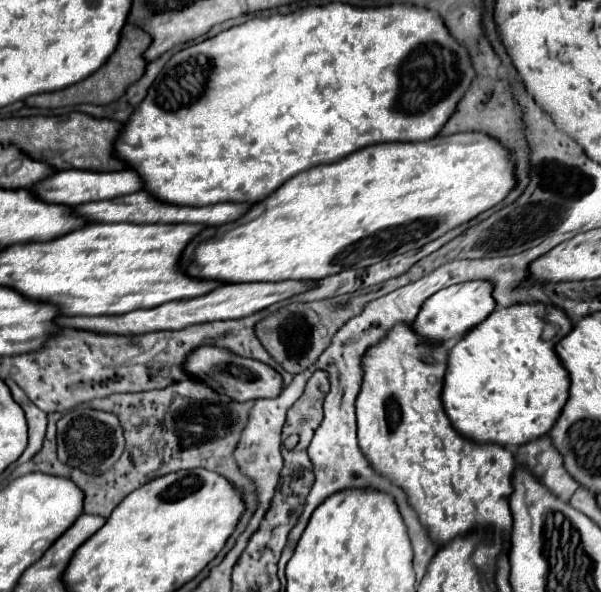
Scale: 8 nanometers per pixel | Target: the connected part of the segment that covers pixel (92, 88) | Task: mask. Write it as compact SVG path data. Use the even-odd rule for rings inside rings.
M129 23L123 27L123 33L121 33L121 41L119 41L119 47L117 51L109 57L109 61L99 69L95 71L93 75L89 75L87 79L71 85L71 87L65 87L61 91L53 91L53 93L39 93L39 95L33 95L33 97L27 97L25 99L25 105L29 107L47 107L47 109L55 109L55 107L69 107L69 105L79 105L79 103L95 103L95 105L109 105L113 101L117 101L119 97L125 95L127 87L133 85L135 81L139 81L145 73L145 67L147 67L147 61L143 57L143 53L147 51L147 47L151 45L151 35L147 31L143 31L141 27Z

